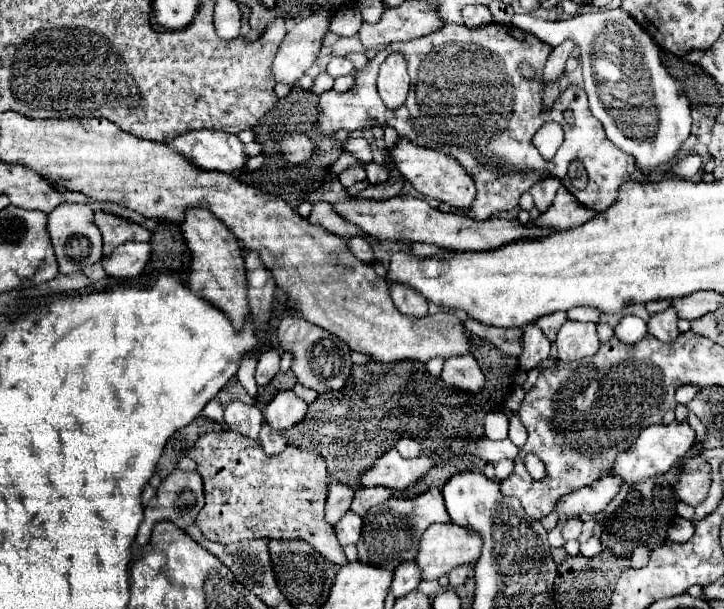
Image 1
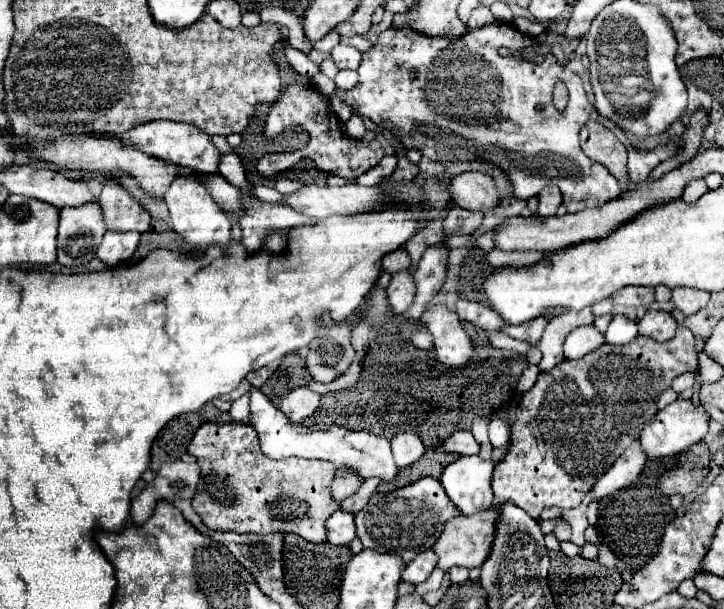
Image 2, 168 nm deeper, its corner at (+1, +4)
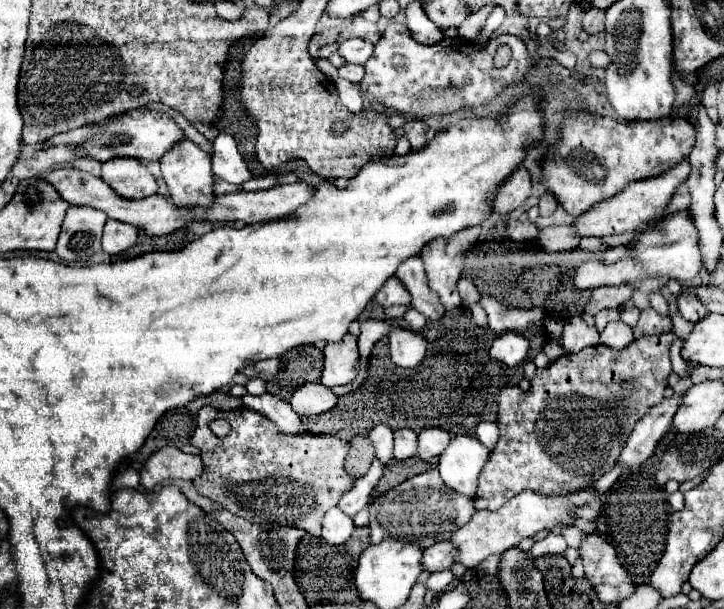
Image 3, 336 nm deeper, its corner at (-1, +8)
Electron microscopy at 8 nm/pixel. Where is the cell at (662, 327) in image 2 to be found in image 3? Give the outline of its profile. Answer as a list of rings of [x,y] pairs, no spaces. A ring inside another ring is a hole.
[[[646,308],[640,312],[638,324],[634,326],[634,336],[652,336],[652,334],[666,334],[672,330],[672,320],[668,316],[660,316],[654,308]]]

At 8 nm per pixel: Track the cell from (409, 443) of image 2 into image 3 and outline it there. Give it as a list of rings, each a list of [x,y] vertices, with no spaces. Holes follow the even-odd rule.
[[[402,428],[394,432],[394,458],[406,460],[416,454],[416,434],[410,428]]]

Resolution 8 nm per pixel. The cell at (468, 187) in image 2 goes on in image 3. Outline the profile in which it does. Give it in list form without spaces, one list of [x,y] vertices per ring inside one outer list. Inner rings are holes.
[[[526,168],[516,170],[516,174],[512,174],[512,178],[508,178],[504,186],[500,186],[494,198],[494,212],[498,214],[514,212],[530,198],[530,188],[532,188],[532,180],[528,170]]]

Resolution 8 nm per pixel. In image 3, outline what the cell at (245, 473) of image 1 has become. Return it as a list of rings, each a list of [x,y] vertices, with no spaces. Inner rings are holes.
[[[204,406],[198,412],[198,428],[192,436],[192,444],[200,448],[200,456],[204,462],[204,472],[196,478],[194,486],[200,494],[212,498],[214,502],[222,504],[230,512],[256,522],[256,524],[282,524],[282,526],[296,526],[312,536],[320,536],[320,524],[328,508],[338,504],[338,498],[348,492],[358,476],[352,476],[344,468],[344,458],[348,454],[348,444],[332,434],[278,434],[276,424],[270,418],[250,410],[216,410],[212,406]],[[214,418],[224,418],[230,422],[232,432],[224,438],[218,438],[208,428],[208,422]]]

